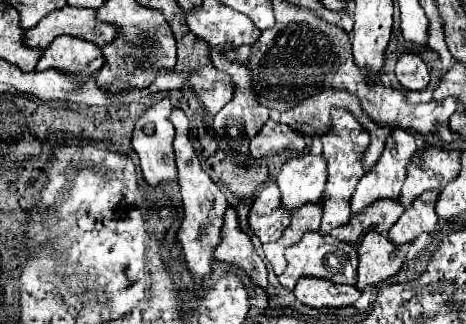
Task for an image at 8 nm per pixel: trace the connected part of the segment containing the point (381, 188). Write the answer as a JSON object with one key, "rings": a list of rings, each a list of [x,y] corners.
{"rings":[[[392,129],[390,135],[386,137],[386,147],[384,153],[380,155],[380,159],[376,161],[374,169],[366,171],[362,175],[362,181],[358,181],[358,189],[354,191],[354,197],[350,201],[352,205],[352,213],[360,213],[366,205],[374,203],[376,199],[388,197],[388,199],[398,199],[400,197],[400,187],[406,179],[406,167],[410,161],[410,155],[414,153],[414,149],[418,147],[416,143],[416,133],[406,133],[406,129]]]}

